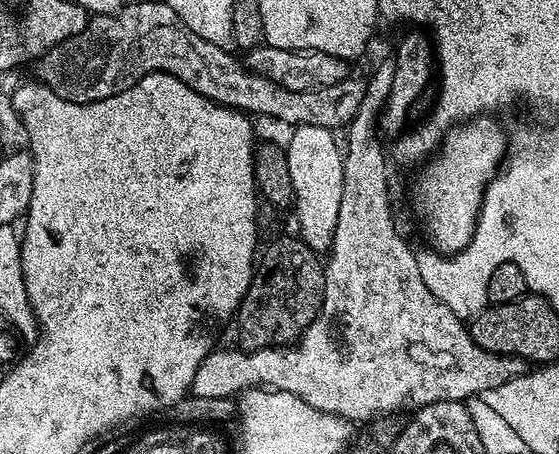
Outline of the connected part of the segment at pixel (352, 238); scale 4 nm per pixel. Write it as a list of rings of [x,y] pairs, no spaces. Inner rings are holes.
[[[386,57],[386,59],[379,61],[378,68],[371,73],[370,79],[365,80],[366,92],[362,98],[360,109],[356,109],[352,121],[344,131],[344,134],[346,134],[346,139],[344,135],[344,154],[342,157],[344,194],[340,197],[340,214],[336,217],[334,240],[330,243],[328,252],[330,260],[327,258],[324,263],[326,284],[324,285],[322,307],[319,309],[318,315],[306,326],[305,333],[293,345],[265,347],[259,351],[244,351],[241,349],[235,349],[235,351],[215,349],[211,351],[200,365],[200,369],[196,369],[196,377],[192,388],[194,397],[228,398],[249,391],[252,387],[263,386],[272,391],[287,391],[296,397],[300,397],[300,401],[312,405],[312,409],[320,409],[324,413],[339,415],[342,419],[349,419],[358,424],[364,422],[365,419],[374,419],[377,415],[390,415],[393,411],[402,411],[405,407],[417,409],[436,401],[467,401],[475,397],[481,397],[488,389],[496,389],[496,385],[504,385],[504,381],[512,381],[516,376],[526,374],[528,370],[527,360],[519,359],[517,355],[497,355],[484,350],[480,345],[476,345],[476,341],[470,336],[467,324],[463,322],[459,315],[452,313],[452,309],[448,309],[448,305],[444,305],[444,301],[437,299],[432,293],[432,289],[428,289],[428,285],[424,285],[424,277],[420,277],[420,265],[415,248],[410,248],[406,244],[405,237],[394,228],[394,215],[390,212],[390,175],[386,172],[388,155],[387,152],[386,155],[382,152],[383,140],[376,134],[379,116],[381,116],[388,101],[388,93],[392,93],[392,77],[396,77],[396,65],[393,58]]]

